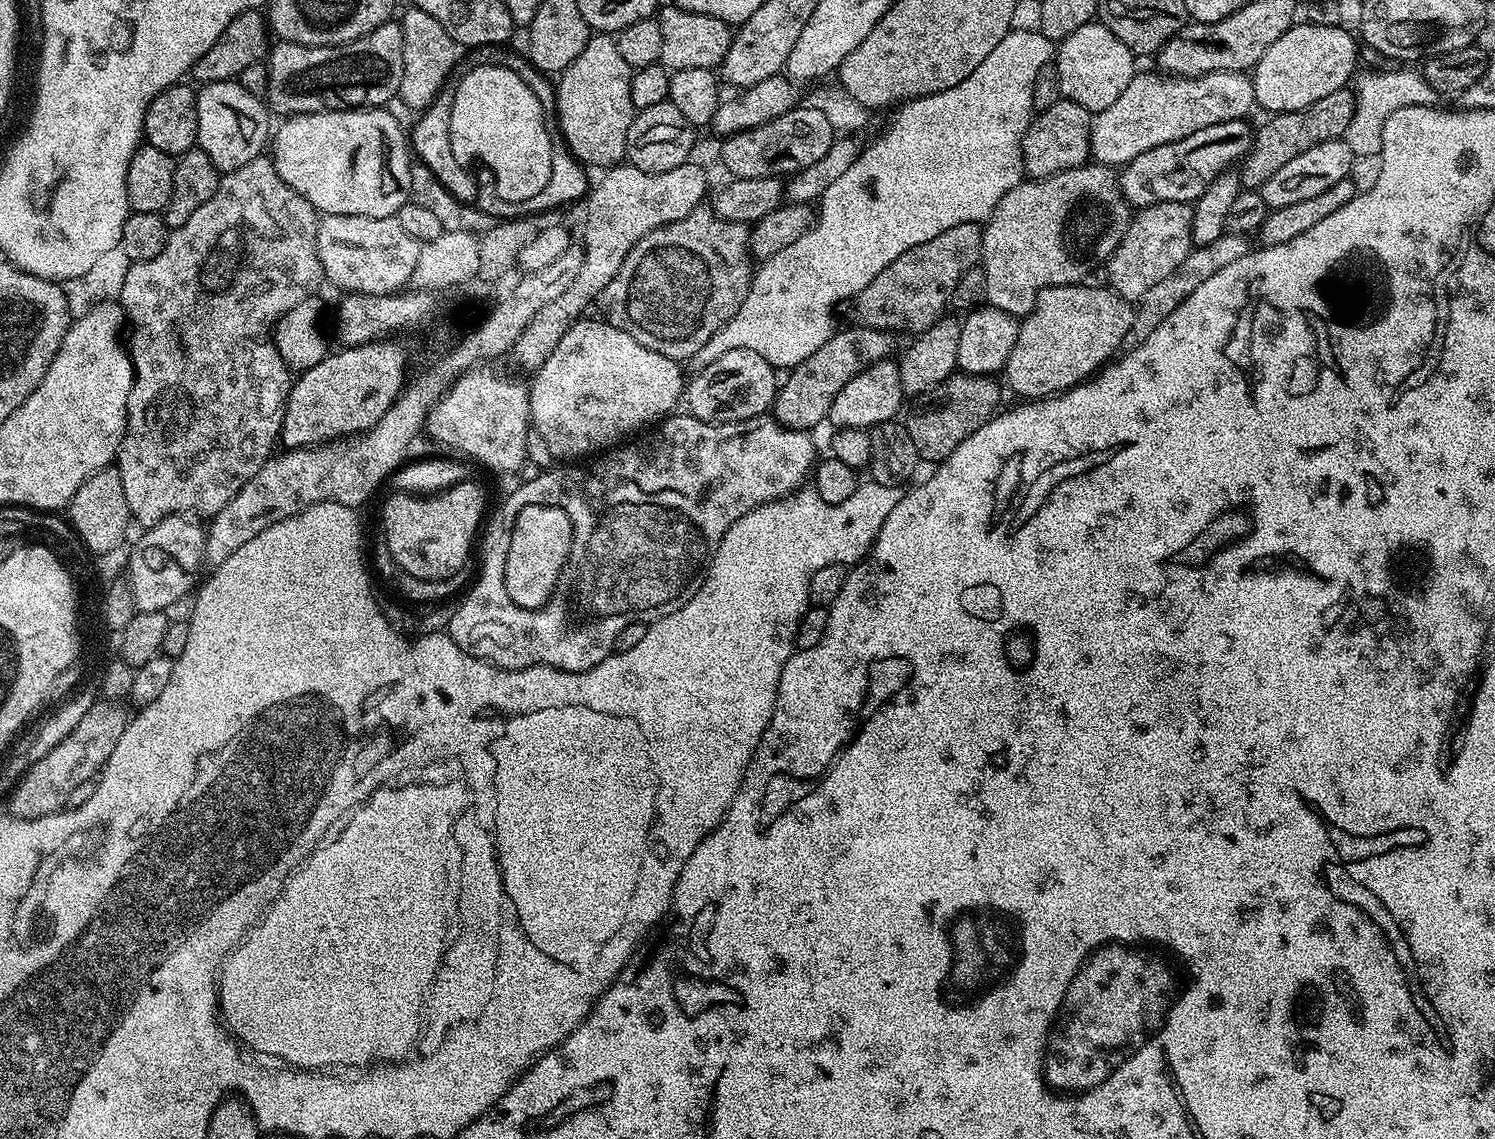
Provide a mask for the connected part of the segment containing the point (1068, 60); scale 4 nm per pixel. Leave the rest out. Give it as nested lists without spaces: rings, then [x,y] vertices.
[[[1089,22],[1078,26],[1074,34],[1059,41],[1054,52],[1054,63],[1058,70],[1060,95],[1063,99],[1072,100],[1091,114],[1106,110],[1130,86],[1130,82],[1138,74],[1137,57],[1132,54],[1126,44],[1119,41],[1099,22]]]

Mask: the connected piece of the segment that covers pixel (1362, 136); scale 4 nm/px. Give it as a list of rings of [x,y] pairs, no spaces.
[[[1392,66],[1389,72],[1362,73],[1363,71],[1361,71],[1355,77],[1354,118],[1350,118],[1350,126],[1343,137],[1350,146],[1353,157],[1379,157],[1382,150],[1382,126],[1386,126],[1386,118],[1390,118],[1390,114],[1394,114],[1394,110],[1402,110],[1404,106],[1426,106],[1430,108],[1437,103],[1438,94],[1434,90],[1434,86],[1430,86],[1419,71],[1411,72],[1408,68],[1411,67]]]

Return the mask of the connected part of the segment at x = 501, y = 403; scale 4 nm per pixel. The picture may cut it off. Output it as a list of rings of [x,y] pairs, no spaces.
[[[485,362],[479,368],[471,368],[461,373],[453,380],[448,391],[436,401],[432,411],[428,413],[426,425],[427,435],[432,435],[440,444],[448,448],[457,448],[465,452],[472,460],[485,464],[492,472],[517,472],[523,469],[528,455],[526,454],[526,438],[530,431],[530,417],[528,415],[527,383],[519,384],[511,380],[500,368],[492,368],[491,363]]]

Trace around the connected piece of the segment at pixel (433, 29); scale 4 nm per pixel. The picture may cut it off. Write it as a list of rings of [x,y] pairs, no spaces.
[[[412,6],[404,17],[398,20],[404,35],[404,49],[402,50],[402,82],[398,95],[406,106],[423,110],[431,106],[434,98],[442,90],[448,76],[454,70],[458,59],[458,45],[450,34],[435,18],[430,18],[426,10]]]

